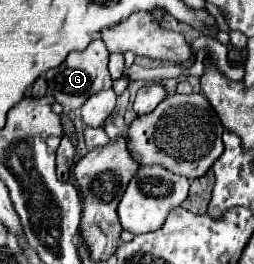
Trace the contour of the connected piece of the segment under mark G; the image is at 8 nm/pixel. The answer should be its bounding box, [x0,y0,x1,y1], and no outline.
[47,38,113,110]

